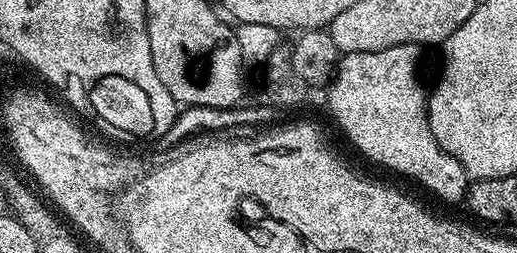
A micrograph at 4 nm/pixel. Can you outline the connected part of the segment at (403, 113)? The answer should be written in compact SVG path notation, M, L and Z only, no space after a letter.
M398 45L385 47L385 51L369 51L368 53L349 53L339 62L335 76L325 93L325 105L331 108L337 124L343 133L368 157L403 177L412 177L420 181L429 192L443 201L462 202L467 195L469 178L461 167L459 160L446 153L433 139L433 131L427 118L428 94L423 93L423 85L419 82L420 46Z

